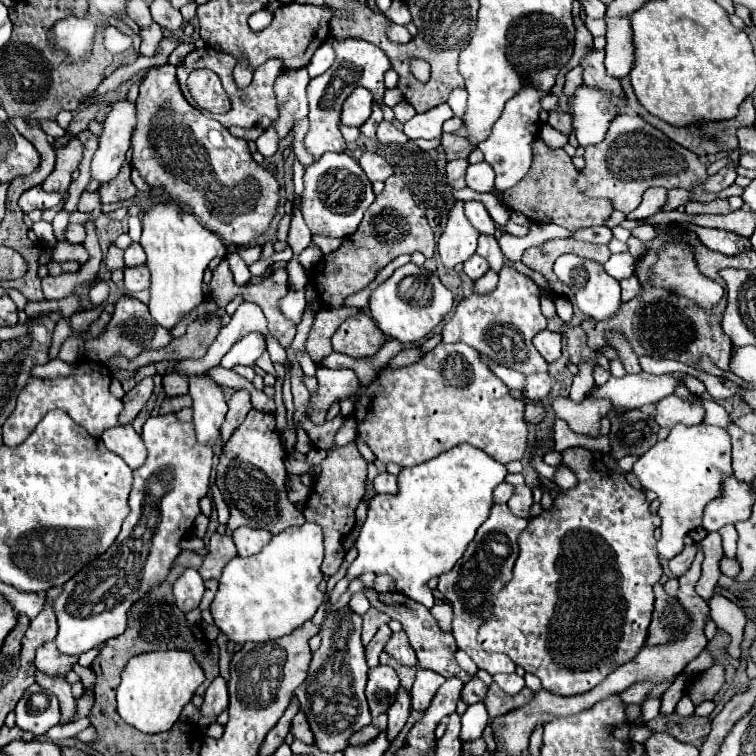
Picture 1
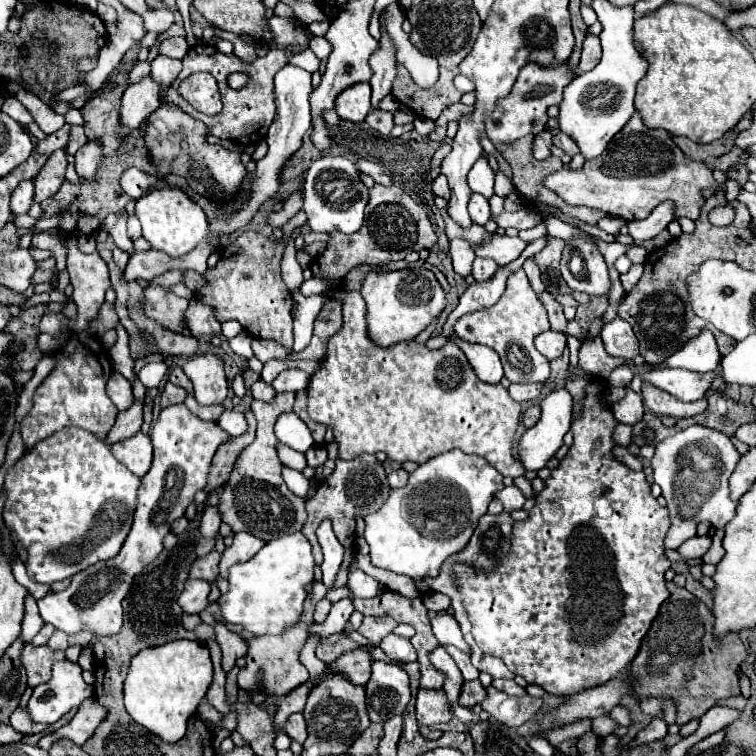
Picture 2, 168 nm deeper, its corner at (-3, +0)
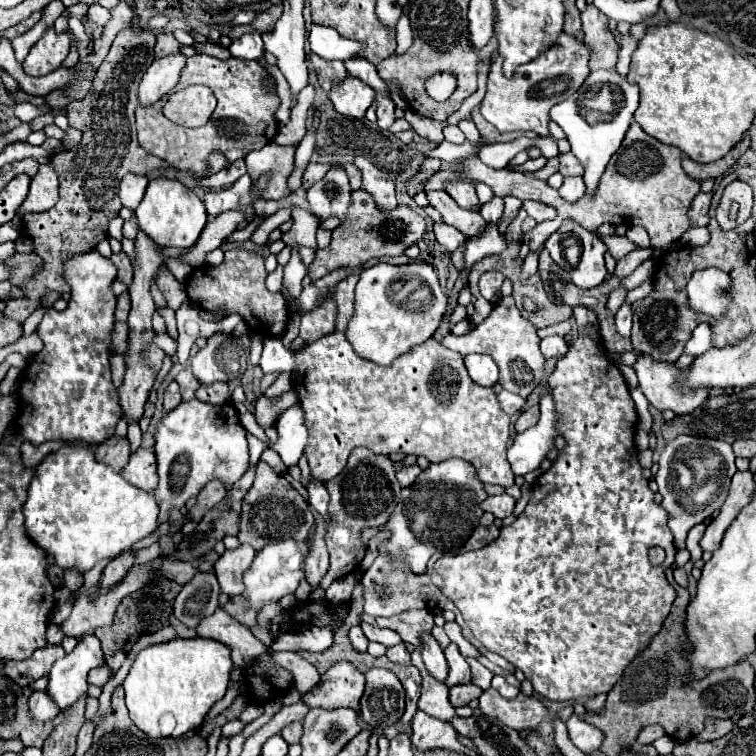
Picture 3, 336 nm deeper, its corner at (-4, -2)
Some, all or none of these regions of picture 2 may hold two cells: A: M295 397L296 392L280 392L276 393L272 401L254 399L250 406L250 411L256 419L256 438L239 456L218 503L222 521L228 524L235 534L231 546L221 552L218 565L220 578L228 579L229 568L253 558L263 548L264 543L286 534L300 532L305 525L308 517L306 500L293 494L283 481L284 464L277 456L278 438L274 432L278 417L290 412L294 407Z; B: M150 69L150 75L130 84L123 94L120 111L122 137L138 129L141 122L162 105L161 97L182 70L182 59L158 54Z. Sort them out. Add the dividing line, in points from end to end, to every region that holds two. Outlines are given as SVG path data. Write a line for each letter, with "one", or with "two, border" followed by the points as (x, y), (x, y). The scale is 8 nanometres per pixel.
A: two, border (235, 534), (239, 531), (248, 531), (264, 542)
B: two, border (150, 74), (161, 87), (160, 97)

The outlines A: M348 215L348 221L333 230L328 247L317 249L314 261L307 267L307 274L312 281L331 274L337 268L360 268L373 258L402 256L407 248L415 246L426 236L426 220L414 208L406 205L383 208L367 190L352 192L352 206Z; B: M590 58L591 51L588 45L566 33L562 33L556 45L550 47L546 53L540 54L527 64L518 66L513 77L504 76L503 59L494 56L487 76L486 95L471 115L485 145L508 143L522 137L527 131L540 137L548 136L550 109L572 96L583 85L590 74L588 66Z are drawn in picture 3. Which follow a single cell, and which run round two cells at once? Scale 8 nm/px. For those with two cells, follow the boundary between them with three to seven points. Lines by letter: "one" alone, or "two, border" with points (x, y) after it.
A: one
B: two, border (479, 107), (479, 113), (500, 132), (520, 130), (523, 133)

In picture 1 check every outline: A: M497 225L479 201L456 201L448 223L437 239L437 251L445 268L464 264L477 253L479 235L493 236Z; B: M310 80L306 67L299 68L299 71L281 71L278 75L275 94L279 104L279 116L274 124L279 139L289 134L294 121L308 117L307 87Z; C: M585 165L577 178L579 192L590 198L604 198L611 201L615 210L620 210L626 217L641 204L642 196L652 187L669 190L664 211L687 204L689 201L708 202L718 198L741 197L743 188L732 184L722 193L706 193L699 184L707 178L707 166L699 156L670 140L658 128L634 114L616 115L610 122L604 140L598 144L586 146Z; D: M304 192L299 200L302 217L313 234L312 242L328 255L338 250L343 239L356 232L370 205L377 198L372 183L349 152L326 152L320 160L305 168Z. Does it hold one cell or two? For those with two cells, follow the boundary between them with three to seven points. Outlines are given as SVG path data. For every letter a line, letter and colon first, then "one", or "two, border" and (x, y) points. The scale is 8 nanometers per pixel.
A: two, border (465, 203), (462, 206), (465, 218), (479, 234)
B: one
C: two, border (669, 190), (673, 187), (687, 188), (691, 192), (691, 200)
D: two, border (313, 235), (319, 234), (342, 239)

